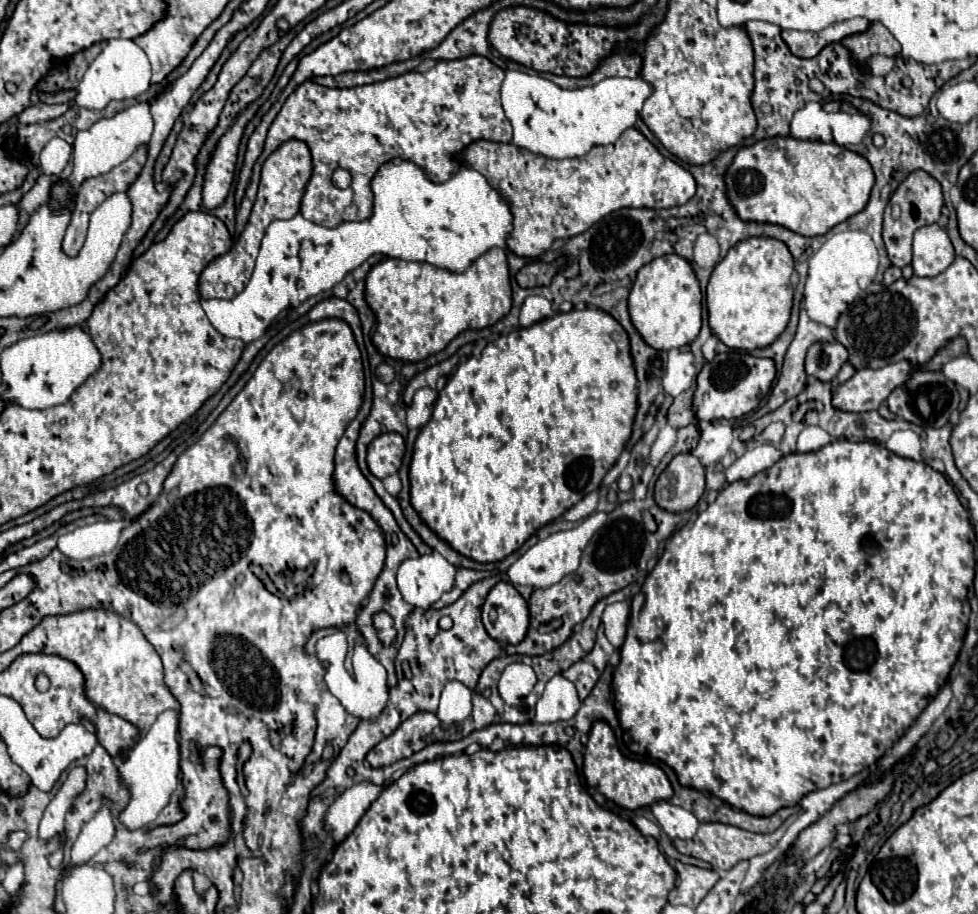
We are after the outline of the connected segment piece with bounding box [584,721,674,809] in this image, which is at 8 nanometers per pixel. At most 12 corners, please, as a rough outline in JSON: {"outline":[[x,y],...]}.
{"outline":[[596,721],[584,777],[626,809],[674,793],[658,765],[628,759]]}

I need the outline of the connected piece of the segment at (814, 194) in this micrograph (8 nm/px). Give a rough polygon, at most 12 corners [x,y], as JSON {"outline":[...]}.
{"outline":[[770,137],[726,173],[740,219],[800,235],[860,213],[866,157]]}

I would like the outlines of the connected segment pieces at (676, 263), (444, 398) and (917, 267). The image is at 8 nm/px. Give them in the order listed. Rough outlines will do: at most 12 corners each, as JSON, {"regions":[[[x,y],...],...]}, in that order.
{"regions":[[[690,261],[646,263],[630,291],[634,327],[654,349],[690,345],[702,289]],[[610,313],[460,363],[412,505],[502,561],[600,487],[632,435]],[[938,225],[914,233],[912,267],[936,277],[954,261],[948,233]]]}

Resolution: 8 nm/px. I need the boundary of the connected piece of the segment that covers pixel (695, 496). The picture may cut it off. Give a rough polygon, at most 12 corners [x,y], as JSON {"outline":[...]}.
{"outline":[[676,455],[654,485],[656,505],[692,509],[704,493],[704,467]]}

